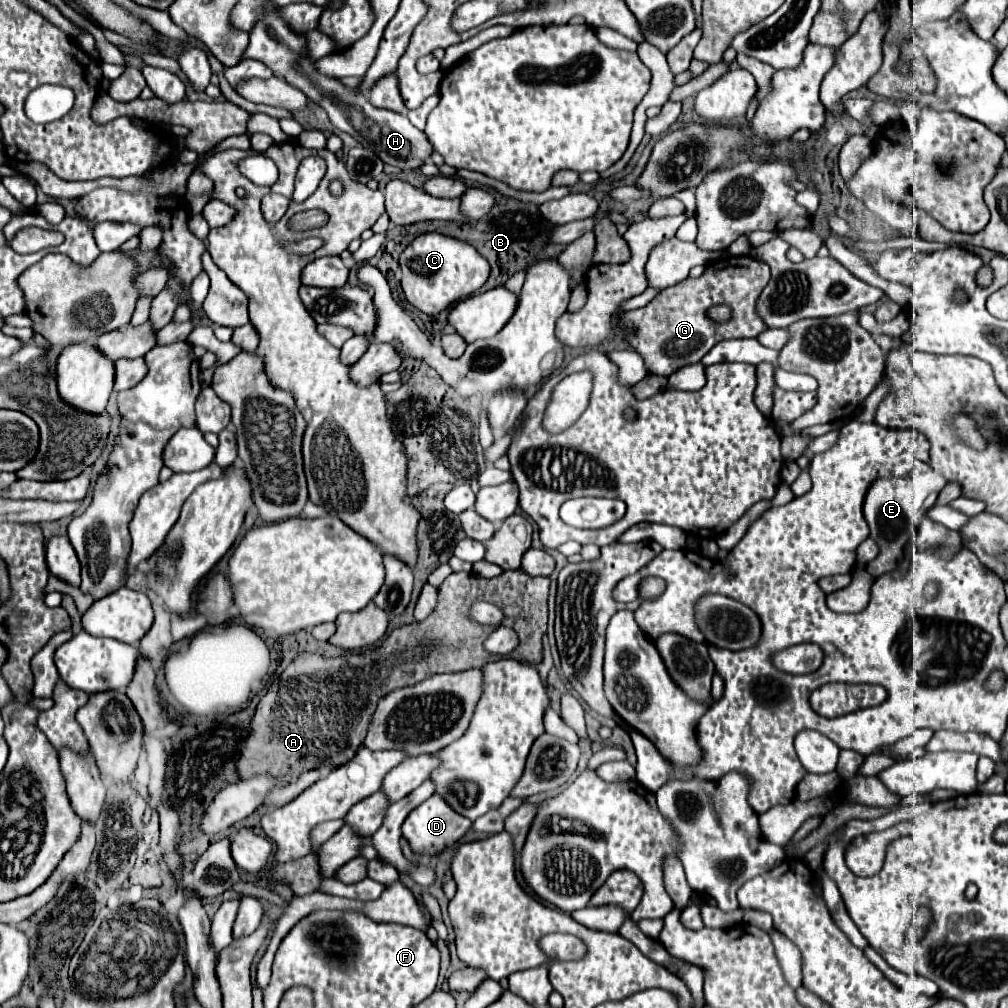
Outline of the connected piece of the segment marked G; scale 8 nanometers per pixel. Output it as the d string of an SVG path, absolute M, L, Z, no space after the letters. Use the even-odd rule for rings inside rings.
M734 256L734 258L722 258L710 266L706 266L704 274L696 280L684 280L668 290L662 290L652 302L648 302L644 308L638 310L630 310L630 312L620 312L618 322L620 326L626 330L626 342L644 358L646 370L650 374L658 374L658 376L670 376L672 372L676 372L678 368L686 366L686 364L696 364L700 362L700 358L704 354L710 352L712 346L716 346L720 340L728 340L728 338L756 338L766 326L764 322L760 322L760 318L756 318L756 298L760 296L760 290L764 290L764 286L768 284L770 278L770 268L768 264L752 258L752 256ZM716 304L728 304L732 310L732 316L728 322L724 324L712 324L708 310Z

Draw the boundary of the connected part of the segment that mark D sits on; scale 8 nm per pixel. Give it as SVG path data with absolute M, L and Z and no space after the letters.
M432 794L426 802L414 808L402 824L402 836L410 844L410 848L418 854L440 854L454 842L458 842L468 830L472 822L460 814L456 814L438 794Z

